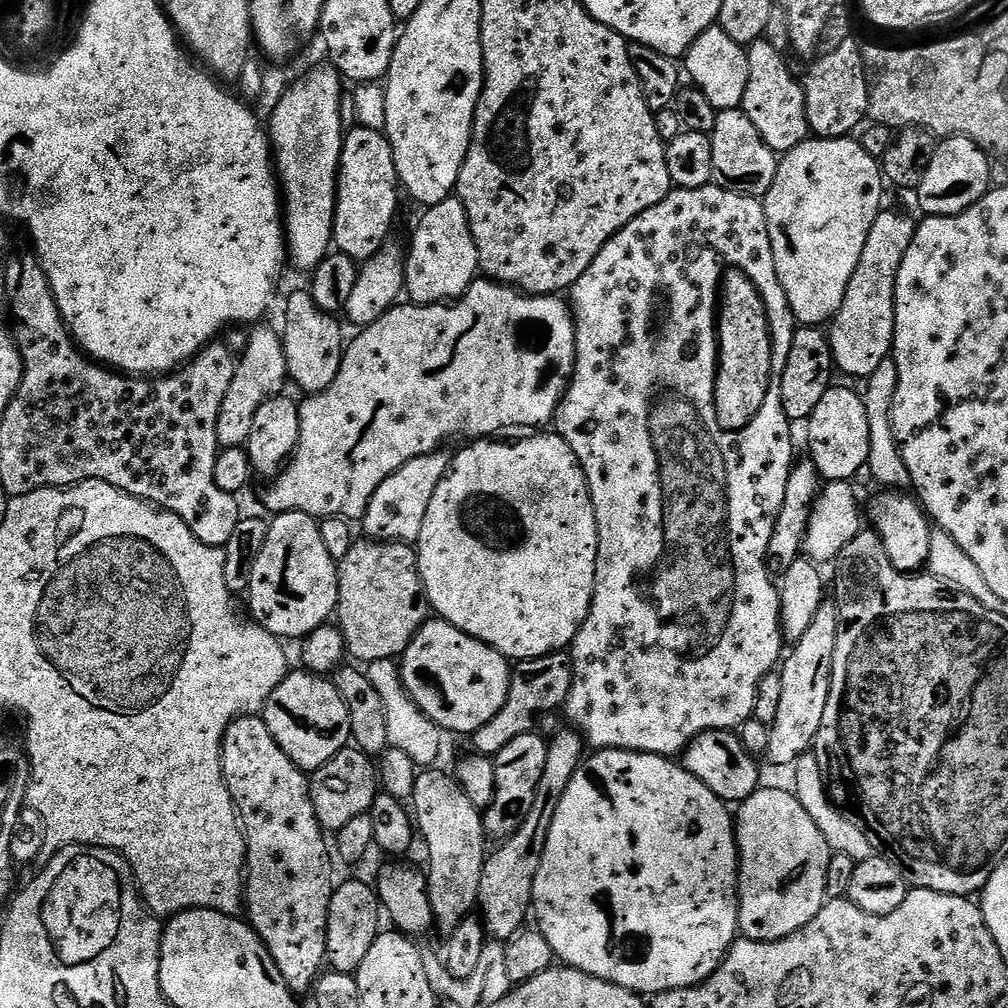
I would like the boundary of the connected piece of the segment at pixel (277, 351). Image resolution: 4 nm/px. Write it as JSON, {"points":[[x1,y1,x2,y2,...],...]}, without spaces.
{"points":[[256,326,251,329,252,332,248,336,248,345,244,348,244,353,239,353,238,363,236,365,236,373,234,374,234,382,230,382,230,390,226,390,226,398,222,398,222,410,218,414,218,442,221,448,239,448,241,446,247,445,248,439,250,438,250,426,254,422,254,414,258,410,258,406,262,406,262,402,266,402,270,396,279,396,285,391,284,384,289,383,288,378,288,367,286,366,286,354,284,353,284,341,282,339,281,333,276,332,272,328,260,328,264,326]]}

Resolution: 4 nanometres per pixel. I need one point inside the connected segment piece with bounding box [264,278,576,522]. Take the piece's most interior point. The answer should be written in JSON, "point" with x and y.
{"point":[420,375]}

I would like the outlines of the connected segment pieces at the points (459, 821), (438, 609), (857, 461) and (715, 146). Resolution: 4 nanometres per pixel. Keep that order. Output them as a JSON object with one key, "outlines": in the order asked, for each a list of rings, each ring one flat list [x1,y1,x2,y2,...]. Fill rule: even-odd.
{"outlines":[[[428,768,417,775,410,806,417,833,424,838,428,852,426,881,433,923,441,935,447,936,479,901,486,859,483,815,467,798,455,777,438,771,438,768]],[[528,436,514,444,503,444,500,438,480,438,477,444,460,453,455,453,448,473,438,482,438,490,434,490,434,498,430,498,430,506,426,509,426,519,422,521,420,539,415,541,416,566,420,580,424,584,424,594,428,597,431,611,439,619,453,624,458,630,478,638,498,650,509,661,533,660,549,656,552,652,563,652,571,645,578,634,582,622,586,622,588,612,592,608,592,595,596,585,596,563,598,562,598,526,592,499,588,493,588,483,584,477,578,458,570,450,570,446,560,436]],[[832,386,822,396,813,414,806,421,810,459,825,481,851,481,865,471,870,454,870,422,864,397,859,391]],[[743,109,719,111,711,135,711,154,714,157,713,179,721,188,744,196,762,198,773,185,779,159,777,153,766,146]]]}

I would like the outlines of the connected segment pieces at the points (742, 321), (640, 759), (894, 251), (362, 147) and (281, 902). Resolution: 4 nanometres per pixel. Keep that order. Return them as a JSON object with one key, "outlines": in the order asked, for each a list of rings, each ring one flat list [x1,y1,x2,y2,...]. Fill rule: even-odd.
{"outlines":[[[740,268,727,269,721,277,717,311,717,369,715,380,715,421,724,432,740,432,757,416,772,383,774,373,774,338,772,322,768,320,765,297,759,294,755,284]],[[605,748,591,753,570,778,570,786,554,810,546,846,542,850,542,862,532,883,532,907,535,927,550,942,553,957,561,965,579,972,602,978,611,984,622,986,645,998,658,992,675,988,689,988,700,984,726,958,730,946,738,939,738,881,740,879,740,853,736,851,736,826,733,813,725,801,715,796,698,778,691,776,675,759,655,756,645,752,623,752,617,748]],[[882,210,874,218,874,226,870,226,870,234,866,234,866,246,862,246,862,258,858,258,858,266,850,278,850,286,846,286,846,298,831,321,830,343,832,359,837,369,848,376,867,378,875,376,889,359,892,351,892,335,896,325,896,279,902,266,902,258,906,258,906,250,910,250,910,242,916,233,916,224,908,216,900,212]],[[349,127,344,133,340,175,336,178,336,213,332,223,335,251,357,262,365,262,378,254,389,243,400,196,394,154,387,136,376,129]],[[259,715,236,717,224,734,220,761,224,781,232,795,236,815,244,833,246,883,243,898,246,919,270,950,288,989,293,994,301,994,300,992,307,988,309,991,313,987,326,964,328,915,334,891,333,857,330,855,329,841,328,844,324,841,326,833,314,814,314,806,308,793,309,777,285,754,282,746,274,742,266,722]]]}

